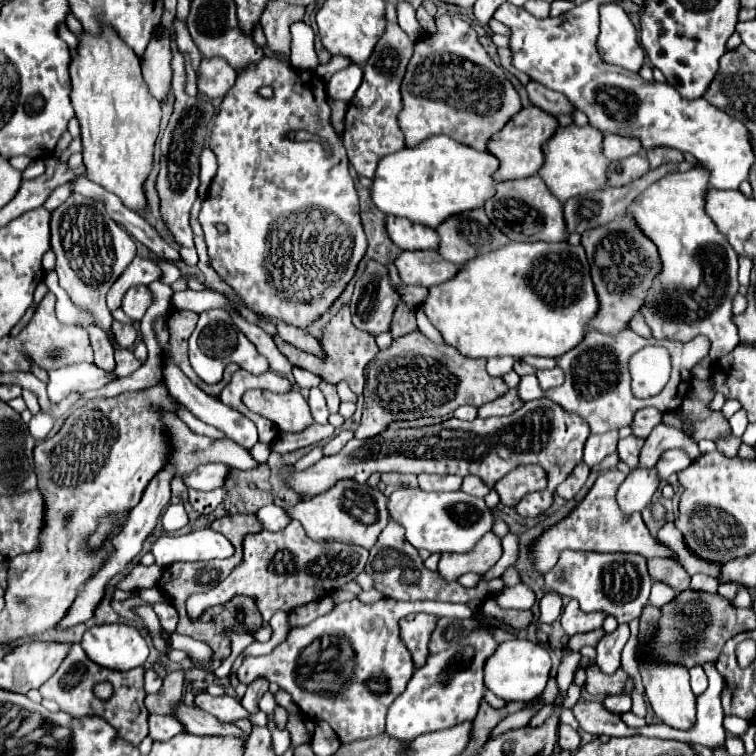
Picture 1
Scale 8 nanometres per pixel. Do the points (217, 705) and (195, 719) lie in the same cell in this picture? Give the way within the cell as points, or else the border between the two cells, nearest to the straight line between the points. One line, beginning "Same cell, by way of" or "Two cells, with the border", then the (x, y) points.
Two cells, with the border (195, 706), (215, 716), (222, 723), (233, 723)

